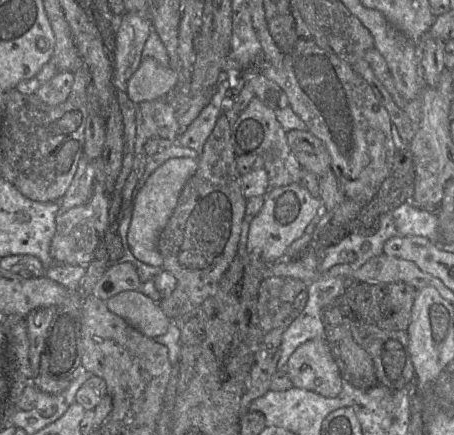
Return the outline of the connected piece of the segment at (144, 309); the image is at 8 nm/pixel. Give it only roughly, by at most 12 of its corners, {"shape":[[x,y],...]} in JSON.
{"shape":[[123,291],[108,309],[149,338],[164,335],[171,320],[159,303]]}

